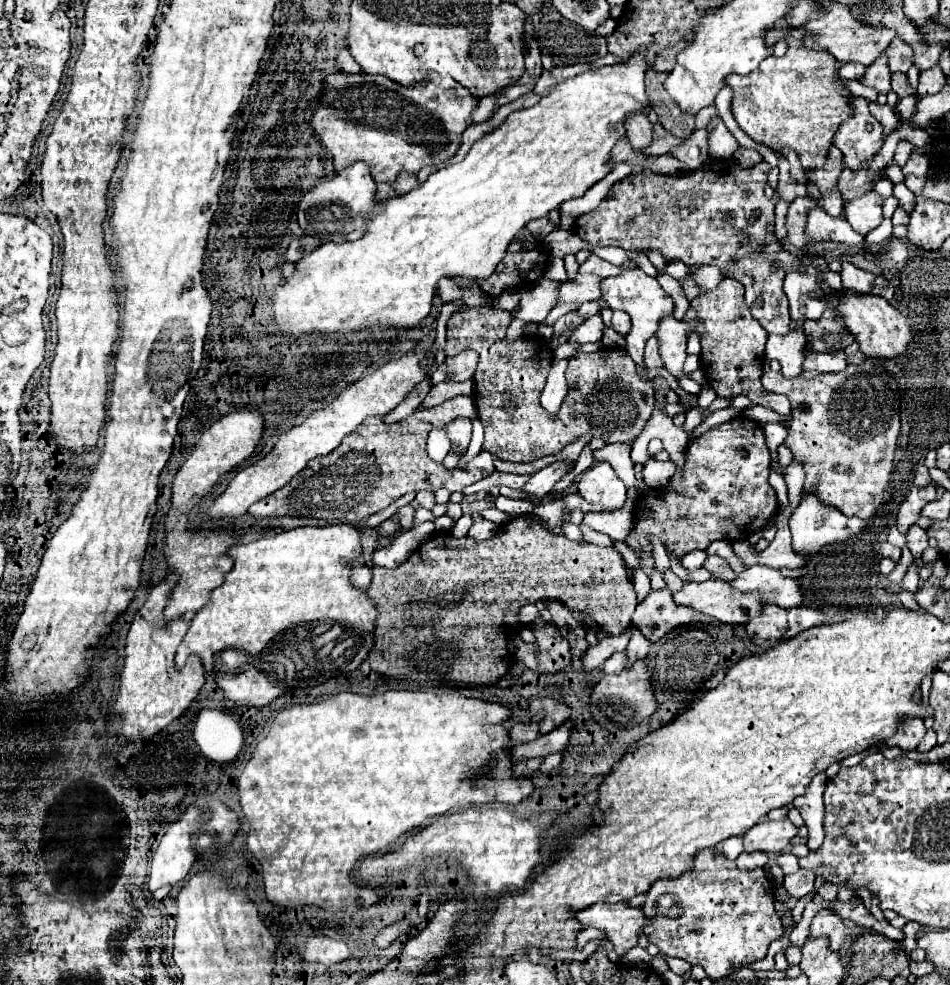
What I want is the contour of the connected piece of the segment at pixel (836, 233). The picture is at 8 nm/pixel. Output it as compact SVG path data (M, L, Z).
M815 206L807 214L805 234L811 238L811 244L825 242L825 240L841 240L849 246L861 246L865 242L865 236L857 234L851 224L845 218L833 218L825 214L821 206Z

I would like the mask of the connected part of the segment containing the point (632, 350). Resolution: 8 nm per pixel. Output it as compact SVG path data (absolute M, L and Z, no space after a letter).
M633 268L633 270L623 270L619 276L603 278L601 280L601 298L611 308L619 308L631 316L633 330L629 330L629 334L625 336L625 350L635 360L639 376L647 378L645 372L641 372L641 368L639 368L643 364L643 348L645 348L645 342L657 332L657 324L659 324L661 316L671 314L671 296L661 288L657 278L647 276L641 268Z

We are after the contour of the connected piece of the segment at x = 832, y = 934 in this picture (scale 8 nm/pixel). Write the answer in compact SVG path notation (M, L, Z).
M821 910L813 922L811 922L811 930L809 936L819 936L819 934L827 934L831 948L839 950L847 938L847 928L841 920L841 916L833 914L831 910Z

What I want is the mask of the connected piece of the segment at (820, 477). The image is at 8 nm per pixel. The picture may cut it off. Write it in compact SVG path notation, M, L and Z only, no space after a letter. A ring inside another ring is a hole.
M865 360L861 364L849 364L837 374L803 372L797 378L785 378L781 372L767 370L761 376L761 384L767 392L785 394L791 402L789 436L783 444L791 450L793 460L805 468L803 492L817 492L815 496L825 506L835 506L845 516L859 516L865 520L873 518L883 506L899 436L897 382L881 368L881 362Z

